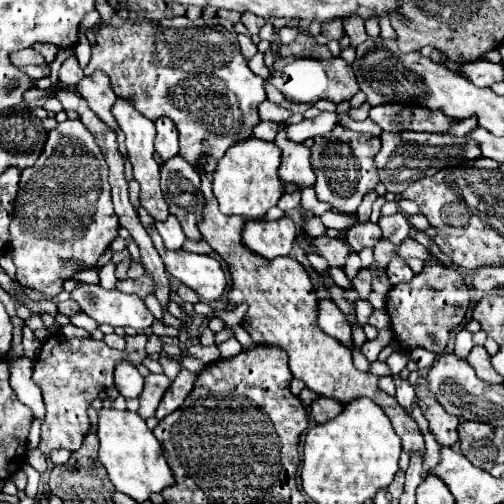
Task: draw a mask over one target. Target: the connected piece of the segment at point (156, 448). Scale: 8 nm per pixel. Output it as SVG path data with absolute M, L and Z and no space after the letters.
M101 409L97 419L97 435L99 435L99 461L109 473L111 483L117 491L133 497L135 501L143 503L149 499L151 493L163 491L167 485L171 485L173 473L163 457L161 445L155 439L153 431L147 427L145 419L139 417L139 413L133 411L119 411L119 409Z

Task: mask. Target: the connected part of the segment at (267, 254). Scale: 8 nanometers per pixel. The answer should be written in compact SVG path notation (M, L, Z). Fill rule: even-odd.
M281 217L277 221L247 221L243 229L243 243L265 259L289 255L295 239L297 225L291 217Z

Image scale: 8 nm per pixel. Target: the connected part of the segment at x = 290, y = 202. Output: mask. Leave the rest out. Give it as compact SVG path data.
M295 191L295 193L291 193L291 195L283 195L283 197L279 199L277 207L283 209L283 211L289 211L289 209L295 209L295 207L299 205L299 201L301 201L301 193Z

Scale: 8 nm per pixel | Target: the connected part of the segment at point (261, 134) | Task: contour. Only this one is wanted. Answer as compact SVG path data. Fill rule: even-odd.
M261 121L259 125L255 125L253 135L259 137L259 139L265 139L265 141L273 141L275 135L277 135L277 129L279 129L277 123L273 123L273 121Z

